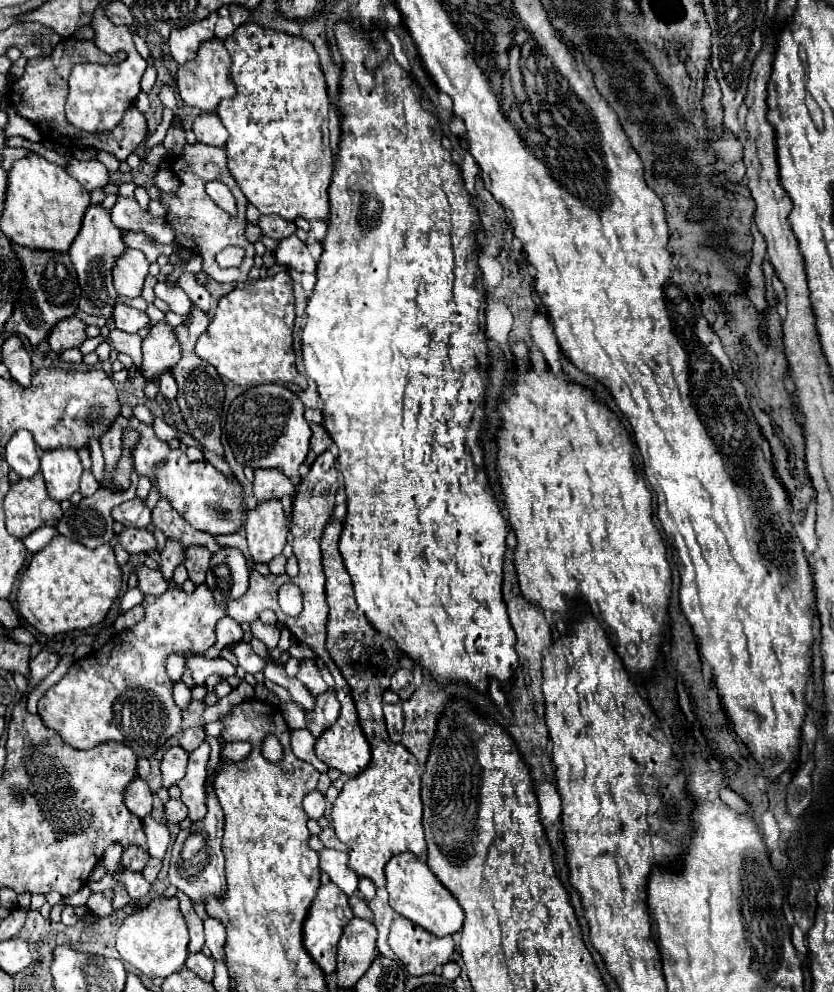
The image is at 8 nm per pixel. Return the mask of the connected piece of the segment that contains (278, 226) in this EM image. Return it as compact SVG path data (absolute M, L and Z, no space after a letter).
M271 214L271 216L259 216L259 222L257 226L261 228L261 232L269 238L275 238L275 240L281 240L285 236L291 236L297 228L293 222L287 222L283 218L279 218L277 214Z

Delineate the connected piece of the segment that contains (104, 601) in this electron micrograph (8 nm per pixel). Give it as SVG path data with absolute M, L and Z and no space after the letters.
M55 536L39 550L19 582L17 604L23 620L45 636L85 630L105 620L123 582L123 572L109 544L89 550L65 536Z

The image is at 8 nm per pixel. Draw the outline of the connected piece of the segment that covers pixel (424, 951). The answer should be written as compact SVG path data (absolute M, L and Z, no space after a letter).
M403 916L395 918L391 926L389 946L411 976L431 974L437 966L447 964L455 952L451 936L437 938Z

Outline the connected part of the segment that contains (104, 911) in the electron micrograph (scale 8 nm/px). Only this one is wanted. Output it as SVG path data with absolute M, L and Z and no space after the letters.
M91 894L87 908L91 908L97 916L111 916L113 914L113 906L111 906L111 898L107 898L105 894Z

